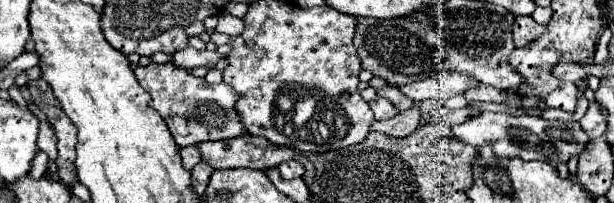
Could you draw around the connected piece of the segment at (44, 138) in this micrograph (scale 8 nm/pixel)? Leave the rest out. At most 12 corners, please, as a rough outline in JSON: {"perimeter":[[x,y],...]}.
{"perimeter":[[41,121],[37,145],[57,159],[57,137],[51,123]]}

